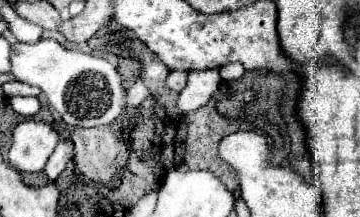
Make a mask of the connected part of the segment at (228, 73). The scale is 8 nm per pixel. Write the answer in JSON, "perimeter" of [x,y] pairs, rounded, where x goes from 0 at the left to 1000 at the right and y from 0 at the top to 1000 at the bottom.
{"perimeter":[[[650,286],[650,295],[628,295],[628,304],[611,304],[611,350],[617,369],[661,369],[672,341],[678,341],[678,304],[667,286]]]}

